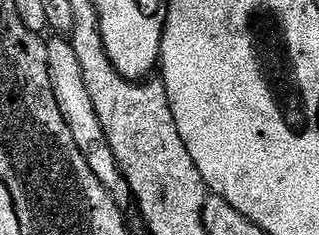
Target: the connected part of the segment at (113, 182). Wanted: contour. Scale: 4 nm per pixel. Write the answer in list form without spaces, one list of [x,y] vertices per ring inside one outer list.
[[[55,37],[52,40],[47,43],[49,81],[53,85],[53,97],[57,97],[57,109],[61,109],[61,117],[65,125],[69,125],[69,133],[73,133],[73,141],[77,141],[77,149],[81,149],[81,157],[89,161],[89,169],[93,169],[93,177],[97,177],[97,181],[105,185],[105,189],[120,209],[127,209],[127,206],[130,208],[133,203],[131,190],[113,157],[113,149],[109,149],[109,141],[97,117],[97,109],[93,109],[93,100],[89,98],[89,89],[85,86],[85,76],[81,74],[81,65],[77,62],[77,53],[73,53],[71,44],[66,38]]]

